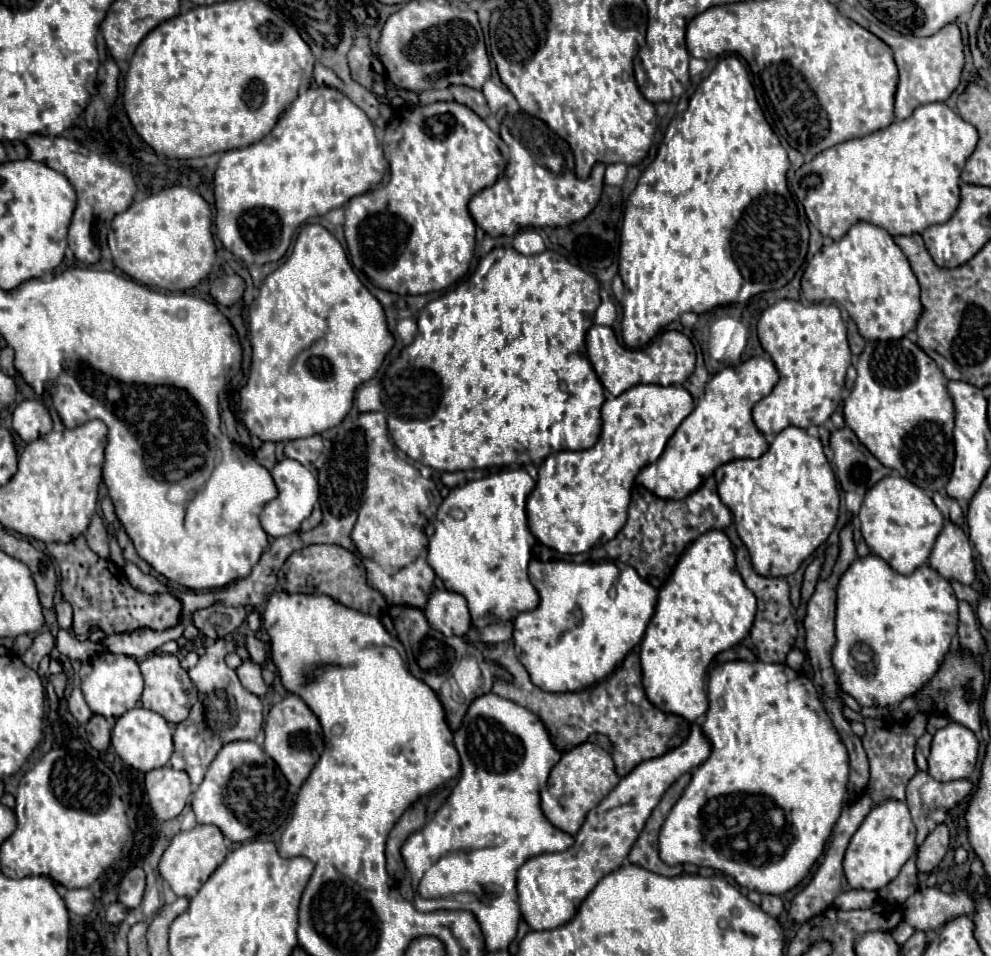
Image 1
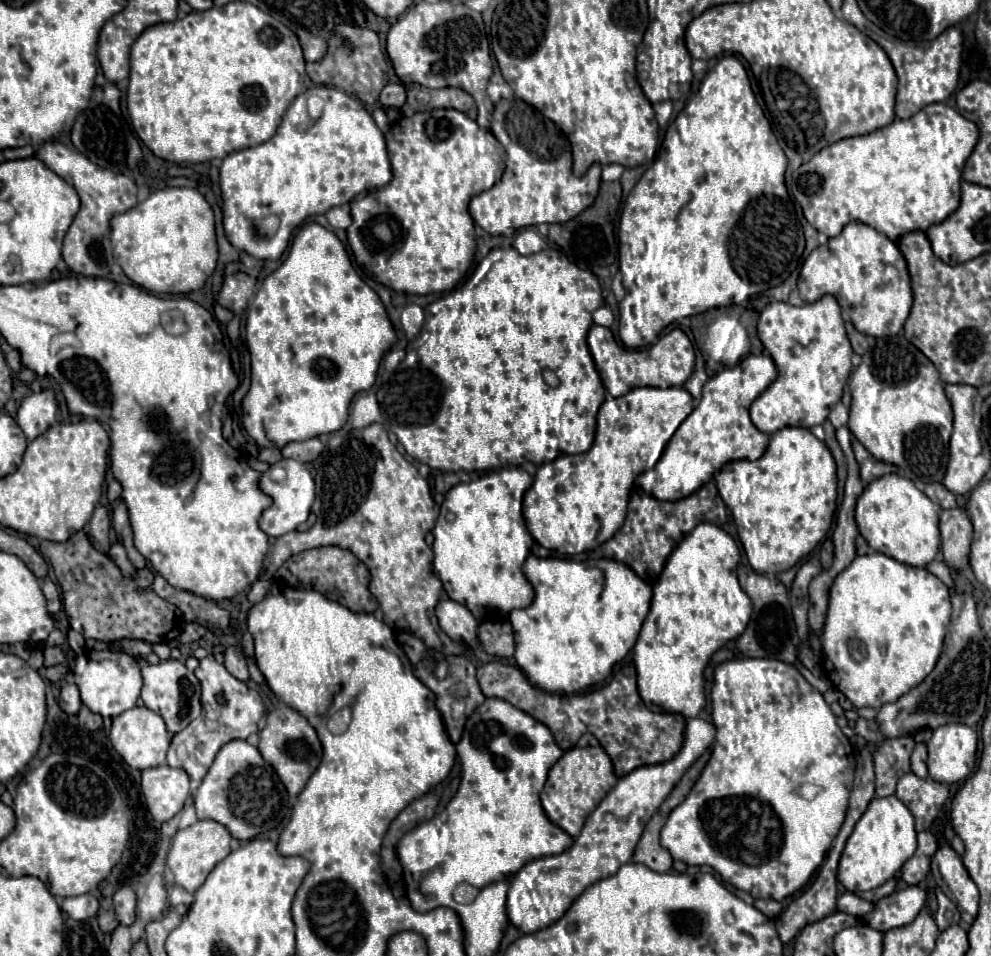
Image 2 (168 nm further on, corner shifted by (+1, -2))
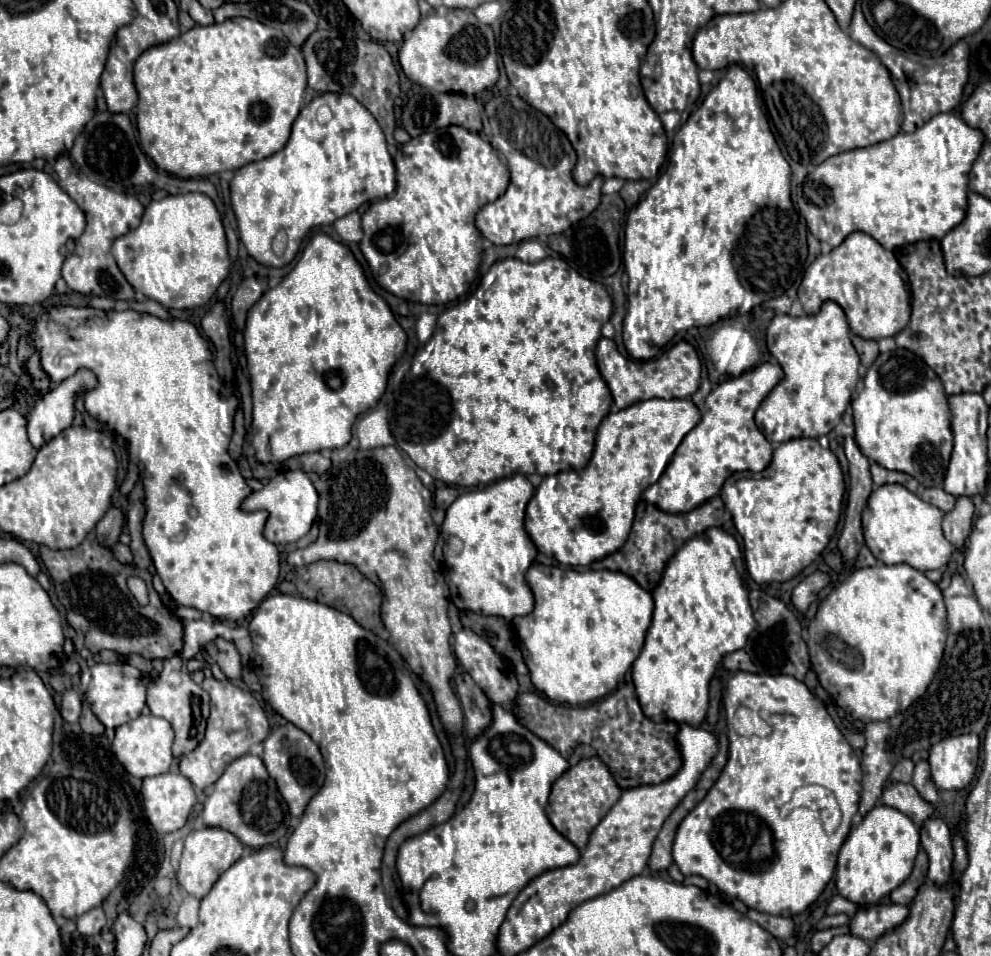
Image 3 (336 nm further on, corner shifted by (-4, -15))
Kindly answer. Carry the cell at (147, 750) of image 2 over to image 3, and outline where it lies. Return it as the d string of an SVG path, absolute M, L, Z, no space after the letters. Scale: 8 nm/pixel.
M139 716L117 728L113 740L113 754L131 776L149 778L169 772L169 766L173 762L171 744L173 744L173 728L167 720L157 716Z

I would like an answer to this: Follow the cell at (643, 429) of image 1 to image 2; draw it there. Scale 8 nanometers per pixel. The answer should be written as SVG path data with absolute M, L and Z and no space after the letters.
M640 387L618 399L604 401L598 411L598 429L590 451L586 451L584 455L560 455L558 459L540 465L532 487L524 495L522 513L526 519L526 527L536 542L562 555L584 553L606 543L620 529L620 523L624 523L626 507L630 501L630 487L636 475L656 465L666 443L670 441L678 425L692 413L692 409L692 395L684 387Z

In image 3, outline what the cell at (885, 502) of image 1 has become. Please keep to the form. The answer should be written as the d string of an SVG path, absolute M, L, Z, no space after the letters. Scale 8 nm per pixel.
M885 484L871 492L863 512L865 544L883 564L909 564L919 572L943 570L951 558L953 546L945 540L941 530L943 512L901 484Z

